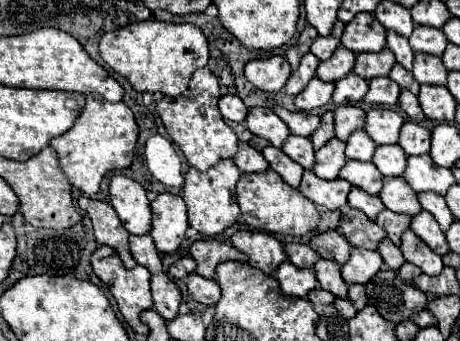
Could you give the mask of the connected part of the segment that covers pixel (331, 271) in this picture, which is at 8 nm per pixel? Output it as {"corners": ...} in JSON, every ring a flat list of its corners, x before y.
{"corners":[[321,258,313,268,315,268,315,274,317,274,319,286,323,290,329,290,337,298,347,298,347,284,341,278,341,270,339,270,337,262]]}

